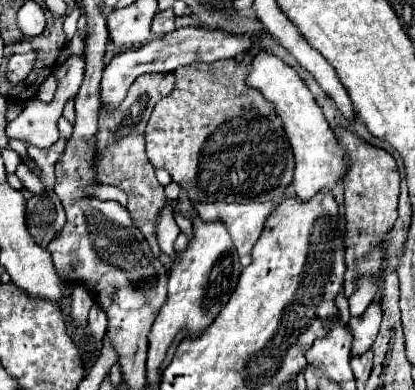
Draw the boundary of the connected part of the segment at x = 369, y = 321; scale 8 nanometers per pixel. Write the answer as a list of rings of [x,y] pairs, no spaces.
[[[373,299],[363,315],[349,319],[349,329],[353,333],[353,351],[351,351],[353,355],[365,353],[373,345],[373,341],[379,333],[381,315],[383,315],[381,301]]]

